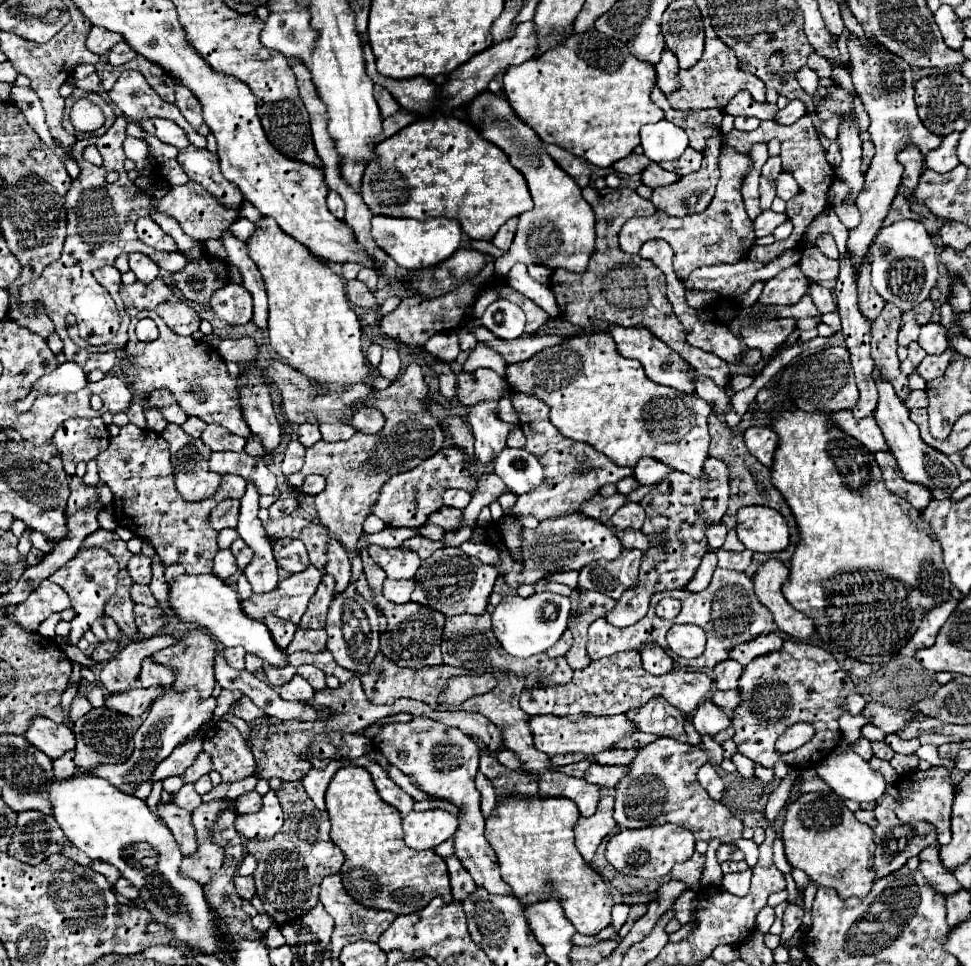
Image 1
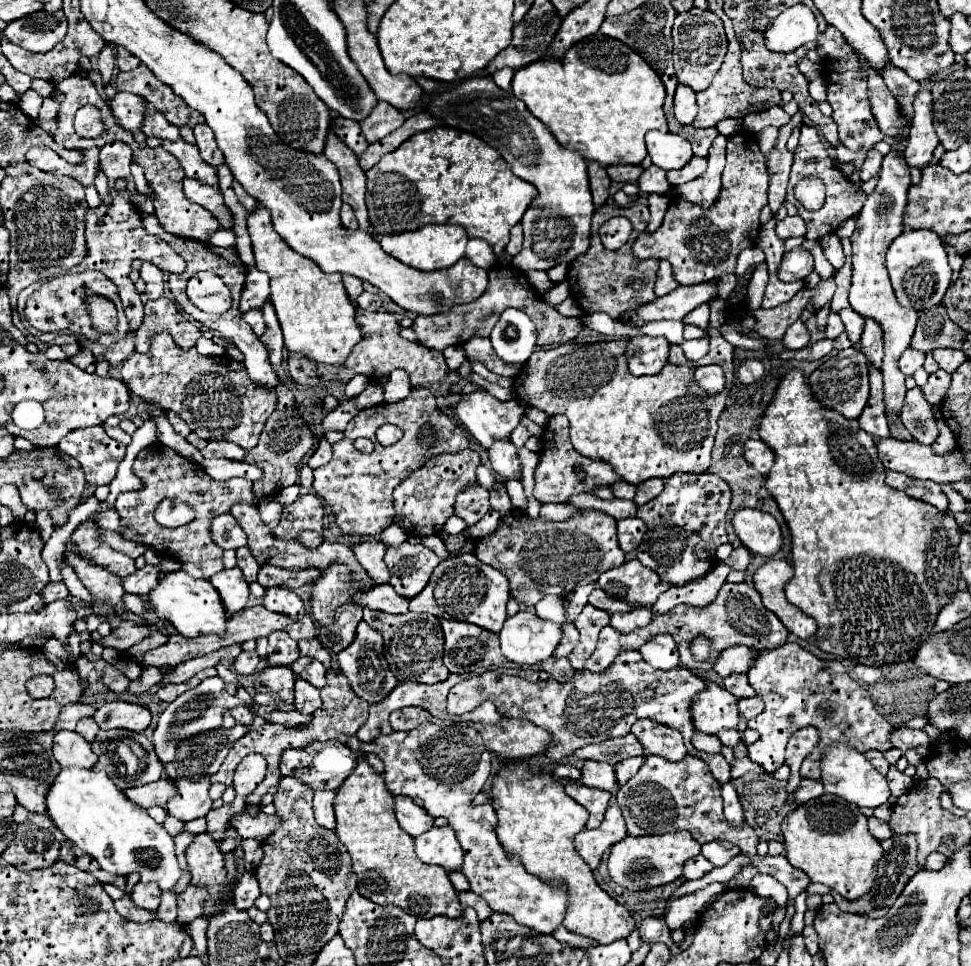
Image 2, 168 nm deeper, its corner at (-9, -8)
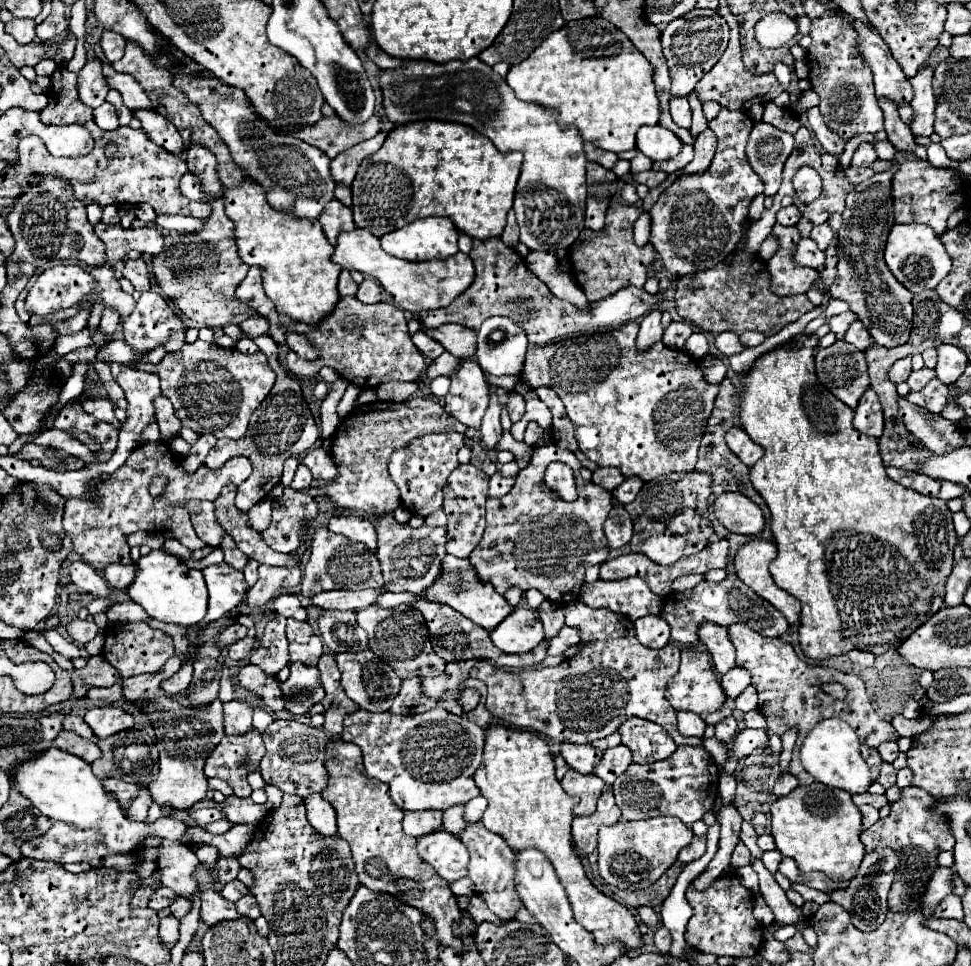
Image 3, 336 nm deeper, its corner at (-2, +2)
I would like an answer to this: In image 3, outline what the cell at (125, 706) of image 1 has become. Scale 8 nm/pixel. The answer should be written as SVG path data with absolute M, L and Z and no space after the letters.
M116 706L92 708L86 712L84 720L92 728L92 732L98 740L118 734L122 730L130 730L134 726L134 718Z

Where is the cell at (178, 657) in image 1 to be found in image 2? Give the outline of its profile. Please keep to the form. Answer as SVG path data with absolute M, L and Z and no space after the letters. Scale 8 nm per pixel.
M164 667L144 668L141 674L141 682L131 682L129 690L139 694L139 692L147 692L150 687L159 683L164 676Z

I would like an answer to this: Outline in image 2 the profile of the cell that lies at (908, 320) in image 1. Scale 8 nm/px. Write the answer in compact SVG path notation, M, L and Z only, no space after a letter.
M909 346L909 348L903 352L903 356L899 358L899 368L901 368L901 372L903 372L905 376L911 376L917 368L923 366L923 360L925 360L925 354L923 354L921 350L915 350L915 348Z

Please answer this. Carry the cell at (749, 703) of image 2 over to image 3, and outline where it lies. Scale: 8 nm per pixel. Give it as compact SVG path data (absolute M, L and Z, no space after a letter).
M748 686L740 698L734 700L736 708L742 710L742 712L750 712L750 710L756 710L758 708L758 692L754 690L754 686Z

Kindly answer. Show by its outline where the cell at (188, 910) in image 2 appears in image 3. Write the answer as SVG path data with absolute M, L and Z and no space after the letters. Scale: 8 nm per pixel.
M168 916L168 918L160 920L158 936L160 936L160 940L166 940L164 946L172 948L178 942L178 926L180 926L180 922L174 916Z

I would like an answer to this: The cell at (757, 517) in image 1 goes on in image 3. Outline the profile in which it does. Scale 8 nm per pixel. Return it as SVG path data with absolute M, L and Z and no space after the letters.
M738 492L720 494L712 506L720 524L730 532L756 536L764 528L762 510L754 502L750 502L750 498L746 498L744 494Z

